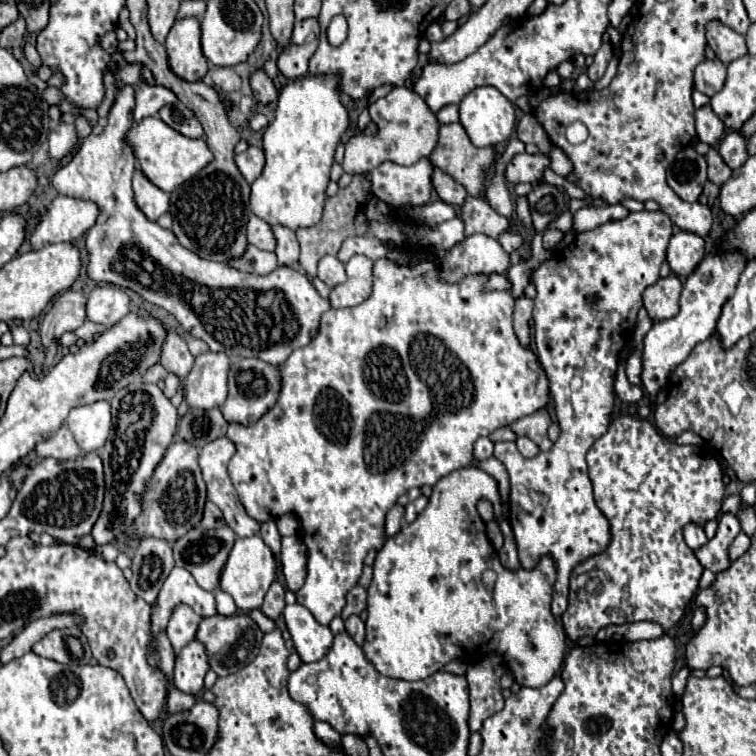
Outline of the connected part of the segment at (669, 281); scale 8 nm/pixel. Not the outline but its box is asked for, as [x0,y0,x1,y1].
[643,275,681,321]

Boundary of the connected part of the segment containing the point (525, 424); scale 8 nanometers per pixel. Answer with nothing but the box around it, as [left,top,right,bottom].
[511,409,553,451]

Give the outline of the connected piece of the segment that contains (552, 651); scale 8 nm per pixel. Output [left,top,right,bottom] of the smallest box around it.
[363,465,567,687]

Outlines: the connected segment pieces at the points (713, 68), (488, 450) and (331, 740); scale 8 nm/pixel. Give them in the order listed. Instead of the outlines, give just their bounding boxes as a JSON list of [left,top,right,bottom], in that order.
[[695,59,725,97],[473,437,493,461],[313,721,341,745]]

